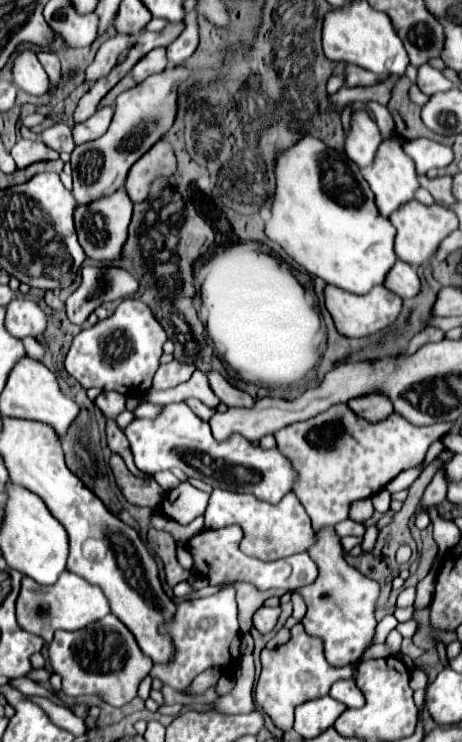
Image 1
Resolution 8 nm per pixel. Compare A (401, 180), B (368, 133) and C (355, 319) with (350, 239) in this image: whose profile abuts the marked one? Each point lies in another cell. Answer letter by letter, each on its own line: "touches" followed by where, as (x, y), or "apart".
A: touches (374, 196)
B: touches (352, 161)
C: touches (351, 292)

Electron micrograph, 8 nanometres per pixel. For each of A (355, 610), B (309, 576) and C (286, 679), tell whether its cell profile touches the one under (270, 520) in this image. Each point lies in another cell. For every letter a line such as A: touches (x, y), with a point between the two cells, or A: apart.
A: touches (314, 541)
B: touches (245, 552)
C: apart

